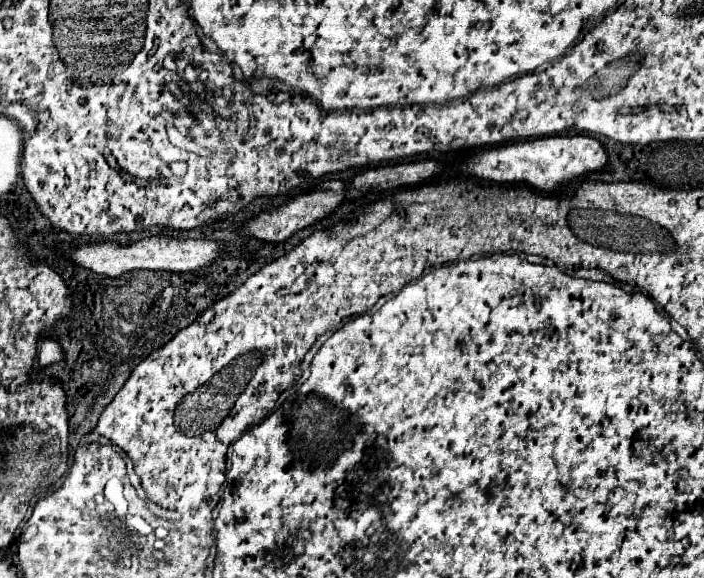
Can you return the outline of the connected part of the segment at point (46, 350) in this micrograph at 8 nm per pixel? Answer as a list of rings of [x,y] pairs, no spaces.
[[[44,341],[42,351],[38,353],[38,359],[40,359],[40,365],[50,365],[50,363],[56,363],[62,359],[62,349],[58,347],[58,343],[54,341]]]

